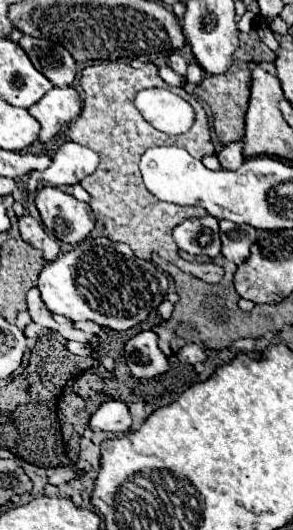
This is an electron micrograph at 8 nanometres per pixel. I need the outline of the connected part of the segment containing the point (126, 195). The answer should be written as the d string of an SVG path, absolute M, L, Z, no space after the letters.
M121 61L99 62L96 62L95 65L87 65L81 71L81 87L83 87L83 95L85 95L85 99L83 99L85 107L83 107L81 115L69 125L69 139L73 143L93 149L101 157L101 165L97 167L97 171L81 181L83 189L91 195L89 205L97 217L97 225L91 235L93 237L107 235L113 241L123 241L133 249L133 253L139 259L151 261L151 255L157 253L161 259L173 263L181 271L195 275L197 279L203 279L207 283L221 281L223 269L219 265L213 265L213 263L201 265L201 263L189 263L189 261L181 259L177 253L179 251L177 243L171 237L171 231L179 223L183 223L185 219L197 217L197 215L205 215L205 211L201 211L201 207L199 209L197 207L177 207L173 203L163 203L163 201L155 199L153 195L149 195L149 191L141 183L141 173L137 167L141 155L147 151L147 147L153 147L153 145L177 145L177 147L187 149L195 159L201 159L203 155L213 153L215 149L211 143L205 109L201 107L201 103L197 99L193 99L181 87L171 87L173 93L181 95L185 101L189 101L193 105L197 119L187 135L169 137L169 135L157 131L155 127L151 127L145 119L141 119L141 113L133 105L133 99L135 99L137 91L141 91L141 89L147 89L147 87L169 89L169 85L159 77L157 67L153 63L147 63L141 69L133 69L131 65L121 63Z

